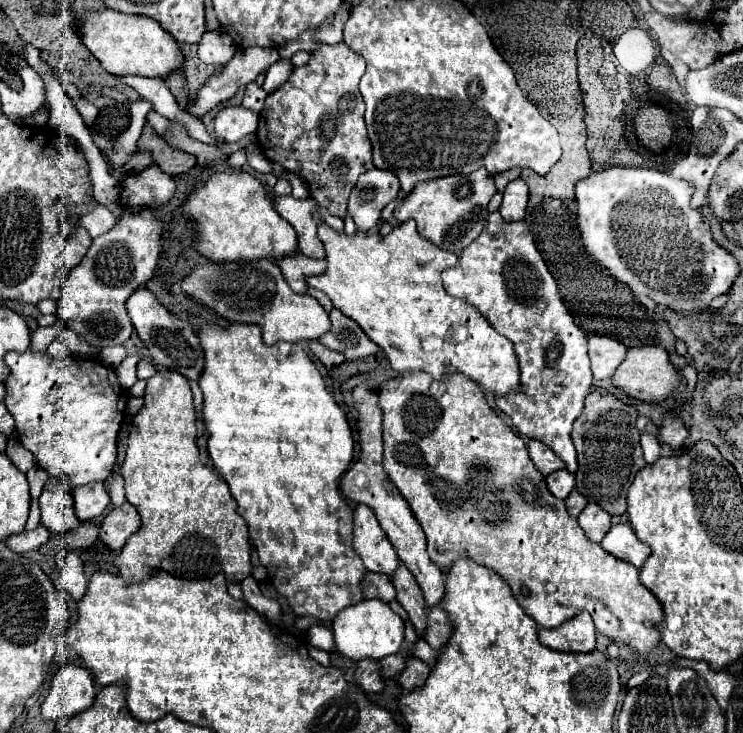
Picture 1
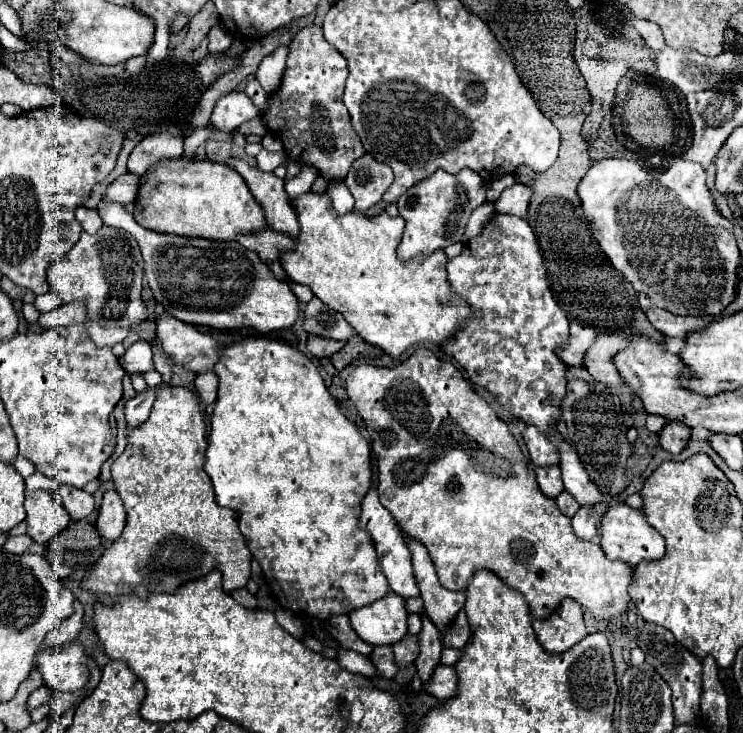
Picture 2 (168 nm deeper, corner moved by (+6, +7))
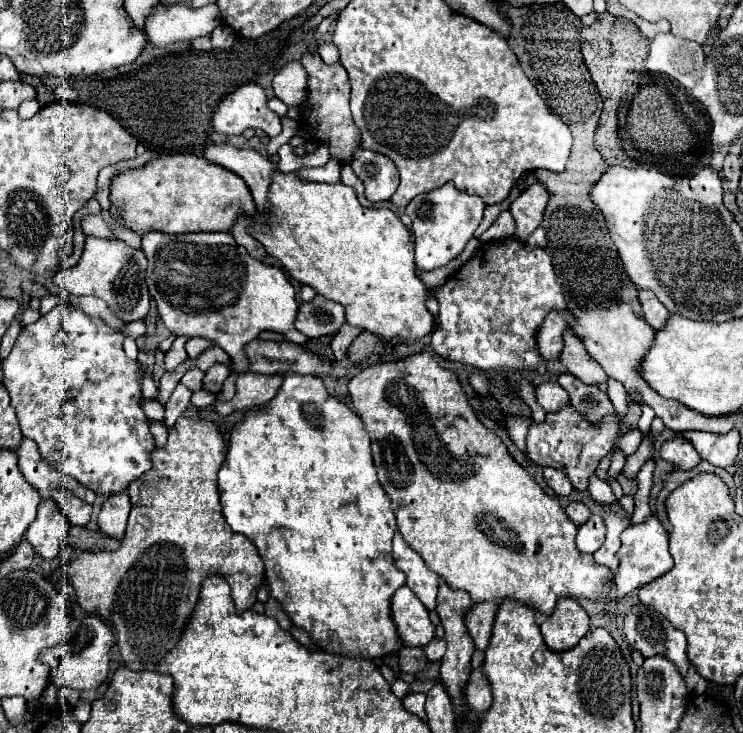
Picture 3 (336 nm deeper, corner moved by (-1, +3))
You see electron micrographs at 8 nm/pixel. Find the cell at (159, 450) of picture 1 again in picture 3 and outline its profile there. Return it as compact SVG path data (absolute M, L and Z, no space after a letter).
M182 415L174 427L168 429L166 445L152 449L152 469L126 487L132 511L122 545L114 552L61 554L62 561L66 561L66 575L70 575L76 589L78 605L116 629L124 665L132 671L152 671L162 655L176 645L190 613L194 611L200 585L206 577L222 575L232 587L232 599L240 609L250 609L256 603L256 593L264 579L262 557L248 537L228 527L218 497L216 475L226 461L226 451L228 447L214 421L202 415Z

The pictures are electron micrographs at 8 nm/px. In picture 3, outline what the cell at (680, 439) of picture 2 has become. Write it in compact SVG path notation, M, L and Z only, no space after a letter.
M676 435L674 439L664 441L660 451L658 451L658 457L668 461L668 463L674 463L686 471L700 463L700 455L696 453L694 445L688 439L684 439L682 435Z

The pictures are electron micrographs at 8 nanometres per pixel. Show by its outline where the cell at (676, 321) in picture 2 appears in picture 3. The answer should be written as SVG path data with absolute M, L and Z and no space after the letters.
M642 291L638 295L640 303L642 303L642 311L644 311L644 319L654 327L654 329L662 329L668 323L668 309L664 309L664 305L654 297L654 293L650 291Z

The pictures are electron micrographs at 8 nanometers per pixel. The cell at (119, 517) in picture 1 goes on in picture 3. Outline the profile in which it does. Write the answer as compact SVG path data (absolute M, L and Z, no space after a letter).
M114 493L110 495L104 505L102 511L98 515L98 527L102 533L106 533L108 537L114 539L122 539L124 537L124 529L126 529L126 521L128 521L128 513L130 513L130 501L128 501L128 493Z

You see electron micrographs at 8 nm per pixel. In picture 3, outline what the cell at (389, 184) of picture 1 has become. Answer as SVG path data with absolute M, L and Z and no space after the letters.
M358 149L354 153L352 169L358 175L358 179L364 183L366 199L370 203L388 201L394 195L400 181L396 165L388 157L376 151Z

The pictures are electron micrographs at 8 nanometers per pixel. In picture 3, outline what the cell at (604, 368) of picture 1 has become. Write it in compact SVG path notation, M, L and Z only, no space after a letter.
M564 311L564 313L550 313L548 319L542 323L538 333L538 347L544 359L548 361L560 359L562 343L564 343L562 335L566 329L572 329L570 321L572 321L572 313Z

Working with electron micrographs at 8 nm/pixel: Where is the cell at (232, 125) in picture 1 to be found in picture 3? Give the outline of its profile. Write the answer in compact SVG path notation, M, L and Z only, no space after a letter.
M256 83L242 85L236 93L230 93L216 109L212 117L214 129L226 137L242 135L248 127L262 129L270 138L280 135L282 121L268 111L266 93Z

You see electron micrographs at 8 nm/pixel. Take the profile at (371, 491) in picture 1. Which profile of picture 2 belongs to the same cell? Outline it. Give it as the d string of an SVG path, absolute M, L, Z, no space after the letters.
M407 535L405 541L413 555L413 569L415 569L417 585L421 589L421 599L425 603L425 613L439 627L439 631L445 631L445 627L449 627L455 615L463 609L465 593L445 589L437 579L427 549L421 543L413 543Z

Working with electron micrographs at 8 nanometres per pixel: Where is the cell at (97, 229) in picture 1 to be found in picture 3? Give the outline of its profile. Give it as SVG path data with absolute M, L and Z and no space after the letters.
M86 215L82 219L82 231L84 235L92 235L92 237L112 237L114 235L100 215Z

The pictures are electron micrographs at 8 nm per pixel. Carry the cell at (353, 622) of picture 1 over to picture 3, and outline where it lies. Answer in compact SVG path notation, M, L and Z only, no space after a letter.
M406 585L392 595L390 617L402 645L426 645L434 639L434 625L428 619L428 609Z

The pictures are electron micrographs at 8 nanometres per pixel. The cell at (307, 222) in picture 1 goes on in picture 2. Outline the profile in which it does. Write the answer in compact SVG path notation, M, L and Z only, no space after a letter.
M231 157L227 165L245 179L251 195L263 207L265 221L269 223L269 227L295 237L299 233L299 221L295 217L295 209L291 207L289 195L285 193L285 181L273 173L251 167L241 157Z

